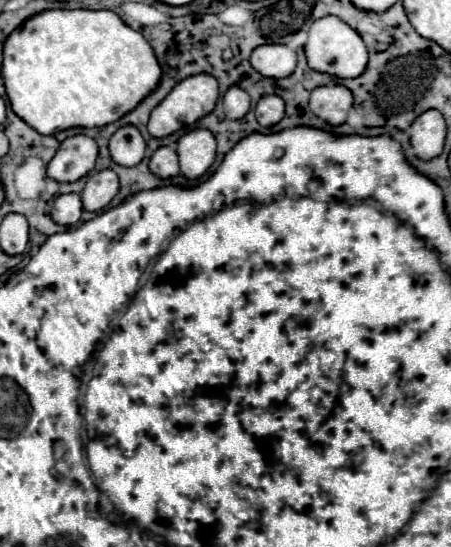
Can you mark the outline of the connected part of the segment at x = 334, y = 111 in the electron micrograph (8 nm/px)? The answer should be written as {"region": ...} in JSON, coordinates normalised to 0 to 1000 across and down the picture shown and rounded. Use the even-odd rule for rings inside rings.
{"region":[[[714,155],[687,174],[687,199],[732,229],[767,221],[772,199],[780,196],[780,166],[763,155]]]}

